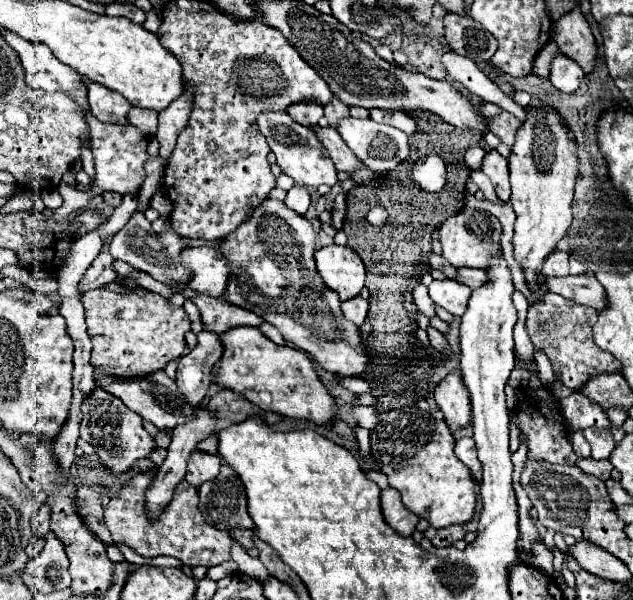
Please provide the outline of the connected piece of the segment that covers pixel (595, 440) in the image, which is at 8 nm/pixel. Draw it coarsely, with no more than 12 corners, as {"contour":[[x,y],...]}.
{"contour":[[605,428],[583,430],[595,460],[607,460],[615,440]]}

